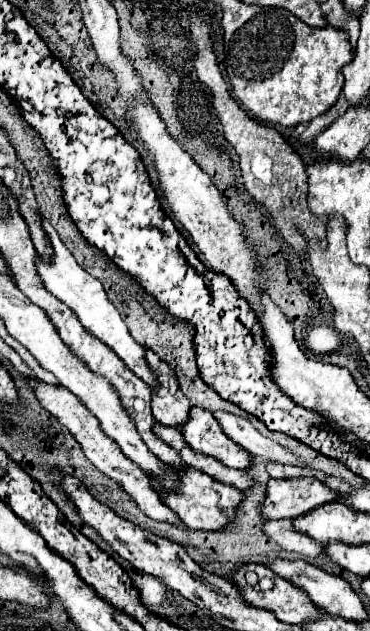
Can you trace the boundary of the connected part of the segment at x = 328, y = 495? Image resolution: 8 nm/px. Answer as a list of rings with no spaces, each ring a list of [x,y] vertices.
[[[271,478],[267,482],[265,500],[261,502],[261,512],[269,520],[295,518],[333,500],[339,500],[337,492],[329,490],[317,478]]]

